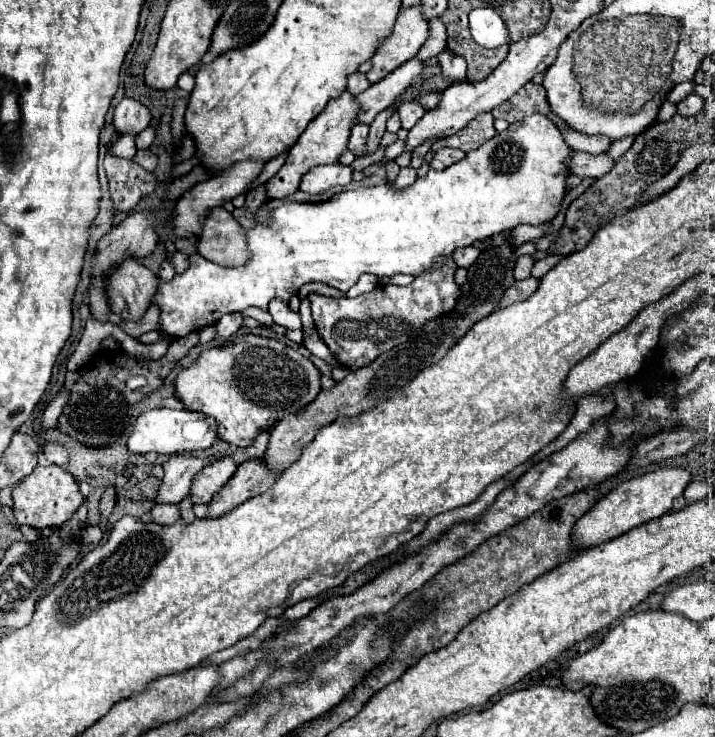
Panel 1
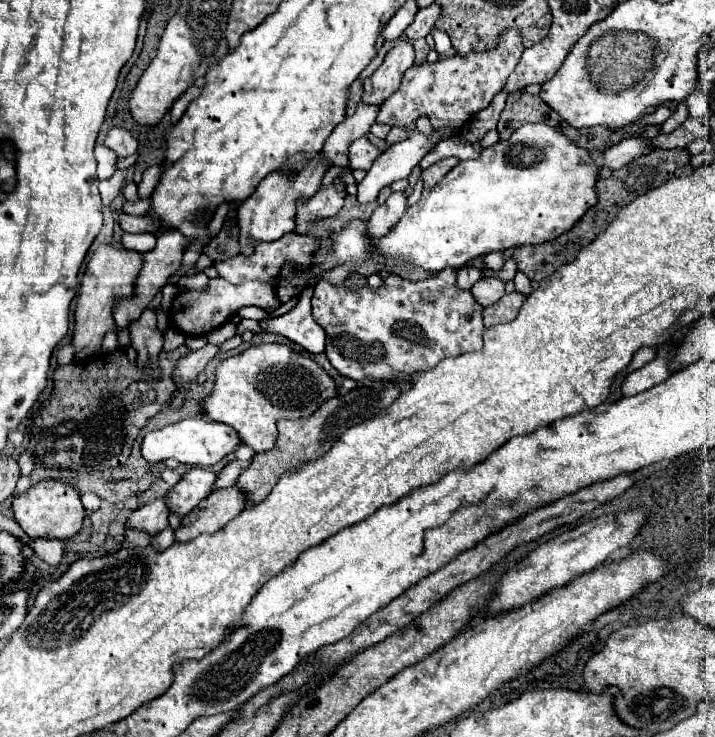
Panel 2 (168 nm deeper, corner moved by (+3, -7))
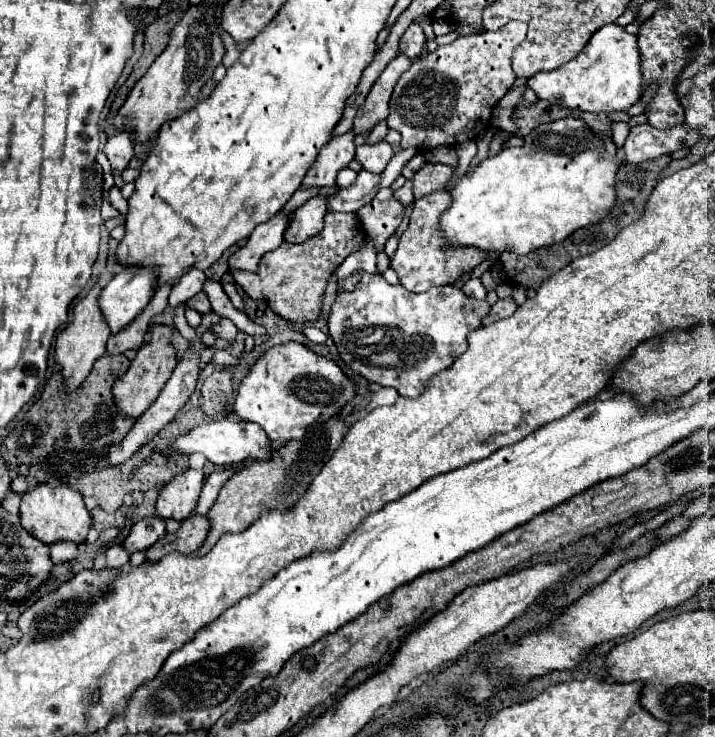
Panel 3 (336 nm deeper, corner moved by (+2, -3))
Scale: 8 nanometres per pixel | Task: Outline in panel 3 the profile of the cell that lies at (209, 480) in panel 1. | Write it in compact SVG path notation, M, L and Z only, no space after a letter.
M188 468L184 474L176 476L160 490L156 502L156 516L160 516L162 520L168 518L174 518L178 522L186 520L200 498L202 484L204 484L202 470Z

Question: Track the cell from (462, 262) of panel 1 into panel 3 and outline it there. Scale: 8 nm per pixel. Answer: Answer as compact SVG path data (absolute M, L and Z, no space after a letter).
M470 278L464 286L462 286L462 292L466 296L472 296L472 298L478 298L478 300L484 300L486 298L486 288L482 286L482 282L478 278Z

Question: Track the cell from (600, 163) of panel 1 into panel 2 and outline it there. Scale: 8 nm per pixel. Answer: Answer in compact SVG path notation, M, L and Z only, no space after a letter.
M627 138L623 142L619 142L617 146L611 146L605 150L603 154L603 166L611 168L611 170L619 170L625 164L629 164L631 160L635 160L641 152L649 152L649 144L645 138Z

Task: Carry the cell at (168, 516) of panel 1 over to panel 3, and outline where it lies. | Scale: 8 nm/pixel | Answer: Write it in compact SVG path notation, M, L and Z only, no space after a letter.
M110 546L106 550L106 568L122 568L128 562L128 552L124 552L124 546Z

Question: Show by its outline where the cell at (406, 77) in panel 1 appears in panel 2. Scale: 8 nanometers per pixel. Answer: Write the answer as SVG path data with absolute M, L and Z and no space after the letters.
M357 104L357 110L353 116L345 116L341 124L335 126L331 136L327 138L323 146L323 156L333 164L333 166L347 166L347 148L353 140L365 136L371 126L375 124L379 106L377 104Z

